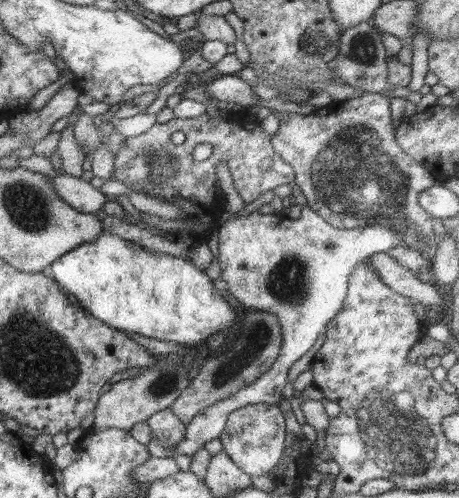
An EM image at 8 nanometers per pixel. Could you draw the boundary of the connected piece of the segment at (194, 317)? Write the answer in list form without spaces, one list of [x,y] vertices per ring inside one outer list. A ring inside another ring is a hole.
[[[107,227],[96,240],[74,247],[52,263],[48,270],[62,288],[78,299],[82,308],[106,325],[163,342],[175,342],[188,350],[198,346],[198,342],[204,342],[208,336],[230,329],[239,318],[239,312],[232,312],[232,306],[212,286],[212,280],[191,259],[142,248],[142,245],[127,241]]]

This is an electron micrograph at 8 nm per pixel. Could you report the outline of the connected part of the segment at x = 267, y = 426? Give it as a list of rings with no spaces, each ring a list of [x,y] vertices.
[[[258,403],[237,408],[229,415],[225,432],[219,437],[223,451],[247,475],[264,476],[282,460],[286,450],[286,420],[278,405]]]

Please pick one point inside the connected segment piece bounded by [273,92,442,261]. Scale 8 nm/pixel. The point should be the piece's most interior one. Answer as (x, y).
(348, 164)

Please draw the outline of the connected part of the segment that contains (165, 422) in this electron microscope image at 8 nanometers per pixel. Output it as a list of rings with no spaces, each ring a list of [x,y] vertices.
[[[171,408],[161,410],[145,422],[152,431],[153,438],[148,442],[150,455],[172,457],[177,444],[186,438],[186,424]]]

